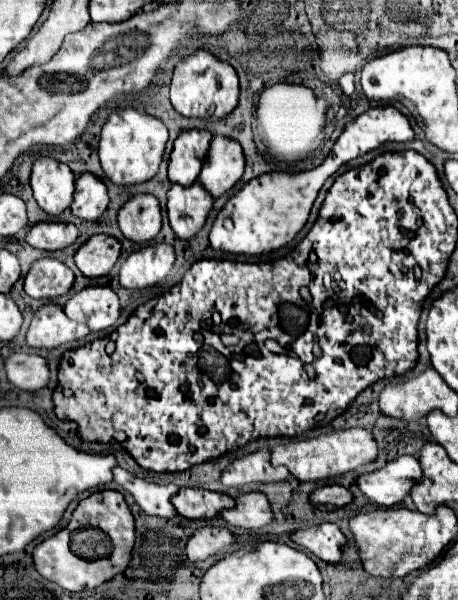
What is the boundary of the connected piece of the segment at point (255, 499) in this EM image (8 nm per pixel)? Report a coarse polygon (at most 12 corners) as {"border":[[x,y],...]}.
{"border":[[251,492],[221,512],[231,526],[263,528],[273,522],[265,494]]}

